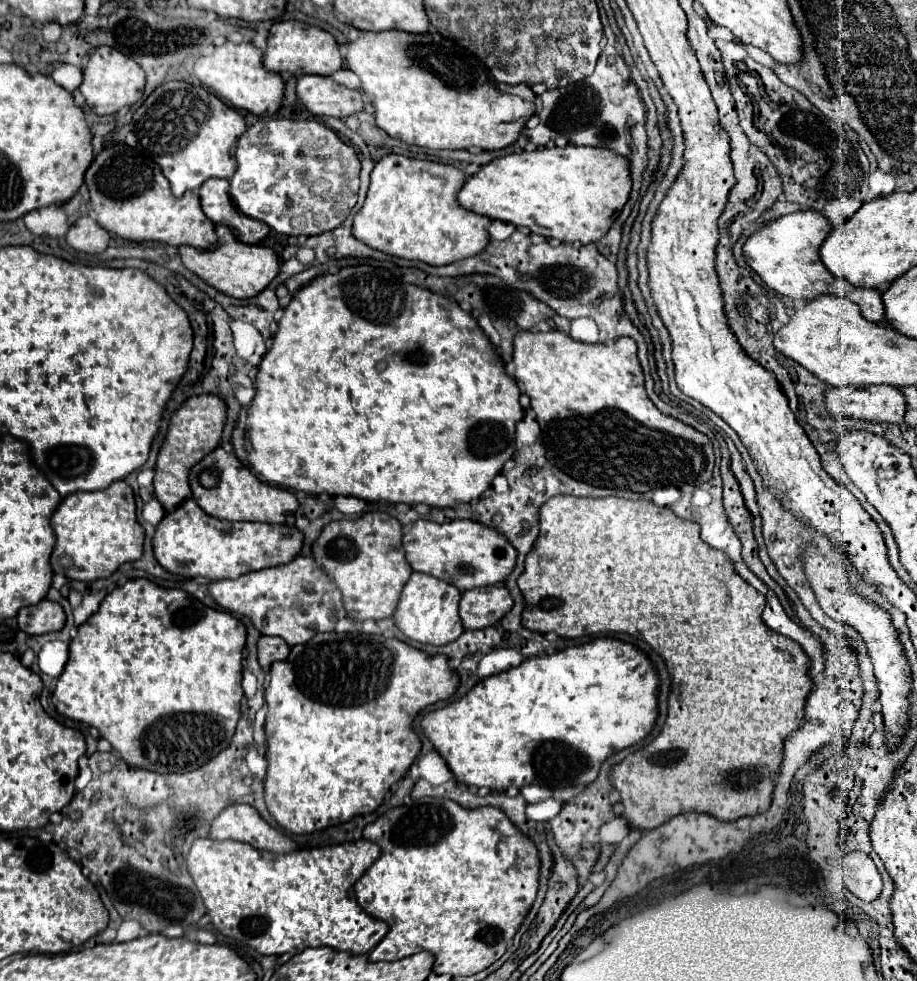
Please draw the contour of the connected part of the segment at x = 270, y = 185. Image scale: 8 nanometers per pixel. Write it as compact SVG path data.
M280 118L280 120L260 120L260 122L256 122L256 124L252 124L252 126L240 136L238 148L236 148L236 160L238 160L238 170L236 170L236 174L230 178L230 194L232 194L234 202L238 204L238 208L240 208L246 216L250 216L250 218L254 218L254 220L260 220L260 222L266 222L272 230L276 230L276 232L280 232L280 234L314 236L314 234L322 234L322 232L334 230L334 228L338 228L338 226L348 218L350 210L352 210L354 204L358 202L358 190L360 190L360 178L358 178L358 174L360 174L360 160L358 160L358 156L356 156L356 152L354 152L352 146L348 146L346 142L342 142L342 140L338 138L338 134L336 134L332 128L324 126L324 124L318 122L318 120L284 120L284 118Z

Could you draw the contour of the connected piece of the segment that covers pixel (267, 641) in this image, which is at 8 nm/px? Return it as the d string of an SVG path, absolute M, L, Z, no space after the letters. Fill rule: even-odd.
M262 636L258 640L258 662L262 668L268 668L272 662L286 660L288 654L290 654L290 648L282 638Z

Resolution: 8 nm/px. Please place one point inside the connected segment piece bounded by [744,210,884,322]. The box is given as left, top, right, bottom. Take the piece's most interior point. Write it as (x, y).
(784, 266)

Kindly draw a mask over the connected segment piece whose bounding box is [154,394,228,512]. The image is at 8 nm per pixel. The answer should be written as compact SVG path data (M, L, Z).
M202 394L188 398L178 412L172 416L168 436L160 448L158 462L156 462L156 476L154 476L154 494L166 508L166 512L178 508L184 500L192 496L190 490L190 470L206 456L210 454L222 438L224 422L226 422L226 402L214 394Z

